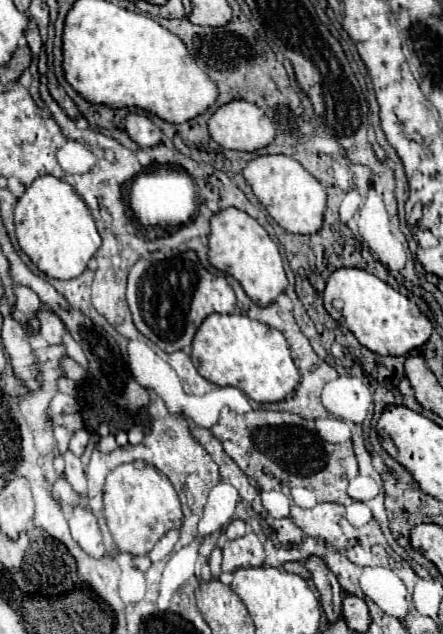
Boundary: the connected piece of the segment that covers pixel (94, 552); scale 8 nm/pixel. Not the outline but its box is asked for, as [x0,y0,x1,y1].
[69,505,105,559]

